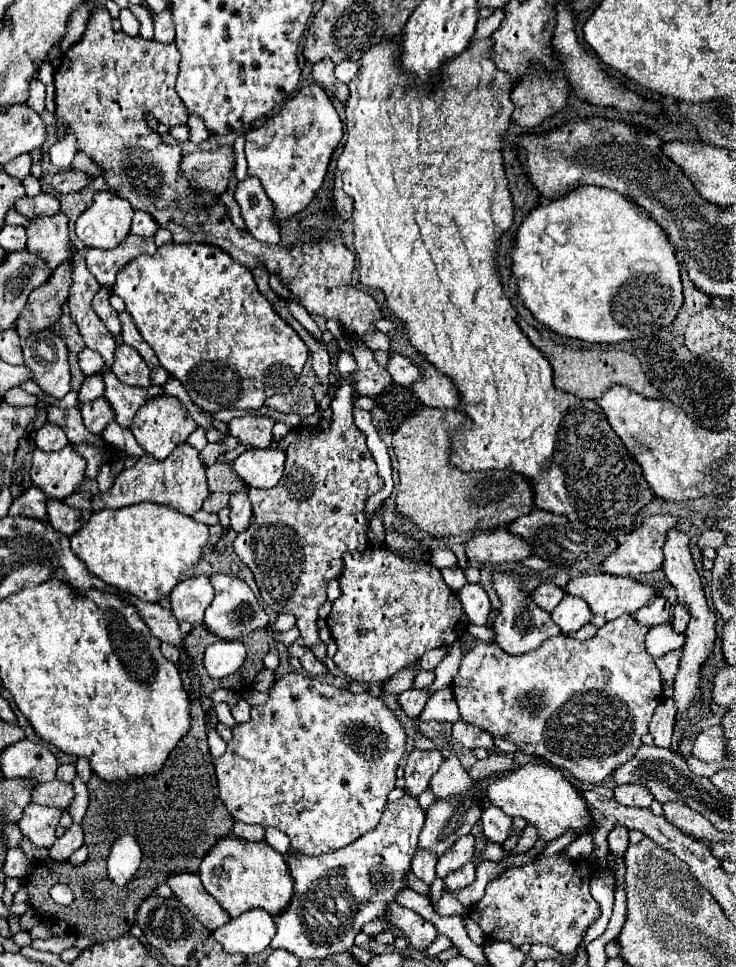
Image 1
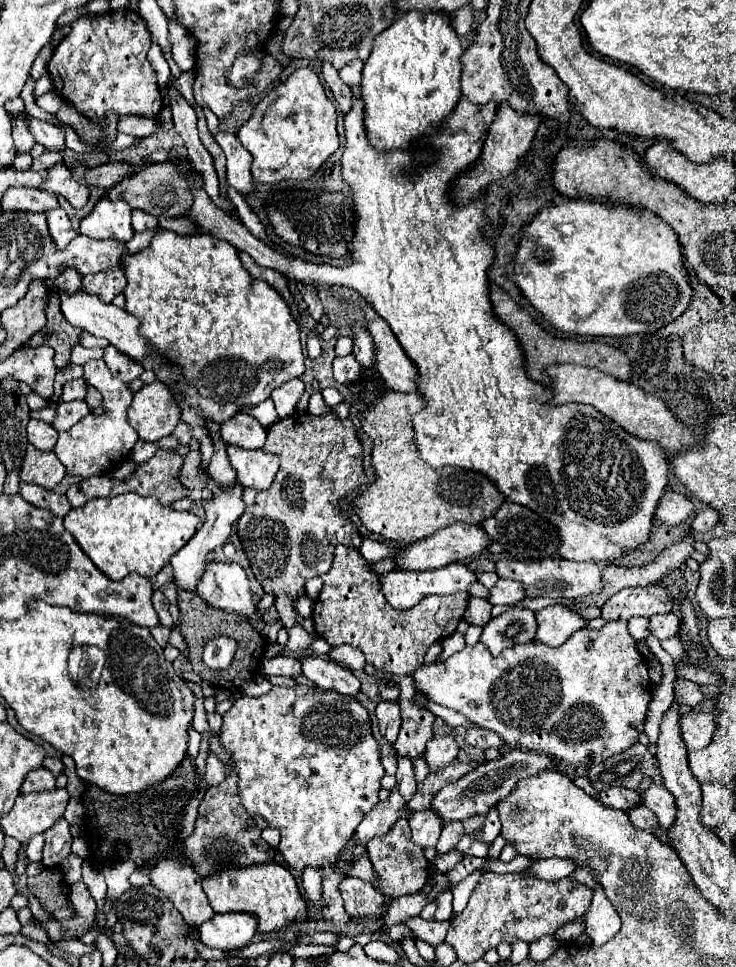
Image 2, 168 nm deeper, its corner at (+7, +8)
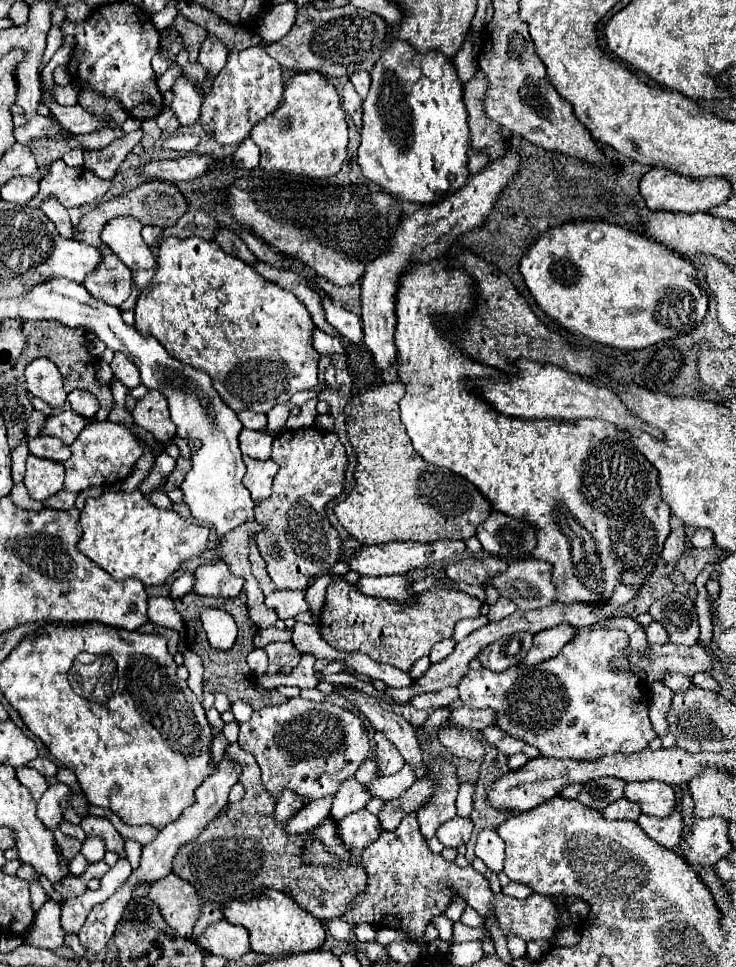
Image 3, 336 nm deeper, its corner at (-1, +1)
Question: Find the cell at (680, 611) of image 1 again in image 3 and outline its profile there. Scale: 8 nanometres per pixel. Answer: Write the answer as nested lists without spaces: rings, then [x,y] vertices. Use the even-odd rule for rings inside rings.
[[[652,622],[646,628],[646,636],[650,644],[668,644],[668,632],[664,632],[664,626],[660,622]]]

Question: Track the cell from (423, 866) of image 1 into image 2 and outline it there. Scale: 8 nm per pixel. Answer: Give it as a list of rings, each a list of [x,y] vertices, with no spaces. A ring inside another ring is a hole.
[[[422,809],[416,811],[410,819],[412,829],[412,841],[420,847],[432,847],[438,841],[438,835],[442,831],[442,819],[434,809]]]

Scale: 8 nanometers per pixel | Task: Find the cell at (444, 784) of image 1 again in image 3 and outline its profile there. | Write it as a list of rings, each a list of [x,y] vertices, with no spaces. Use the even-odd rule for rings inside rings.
[[[444,726],[438,732],[438,738],[446,746],[446,750],[458,758],[480,760],[484,756],[482,742],[478,738],[474,738],[468,730],[462,730],[456,726]]]

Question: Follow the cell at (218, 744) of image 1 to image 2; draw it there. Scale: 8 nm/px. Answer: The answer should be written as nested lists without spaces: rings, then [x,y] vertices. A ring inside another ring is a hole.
[[[208,755],[204,781],[208,781],[208,785],[220,785],[224,779],[226,779],[226,769],[224,769],[224,765],[218,761],[216,755]]]

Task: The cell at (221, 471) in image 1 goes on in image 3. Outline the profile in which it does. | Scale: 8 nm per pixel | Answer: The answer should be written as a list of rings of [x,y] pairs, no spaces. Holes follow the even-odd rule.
[[[180,456],[178,460],[176,460],[176,468],[172,470],[172,474],[168,476],[168,484],[164,484],[164,492],[170,492],[172,490],[172,482],[174,482],[174,486],[178,488],[180,484],[182,484],[182,480],[184,480],[184,476],[188,474],[188,458],[184,458],[184,456]]]

